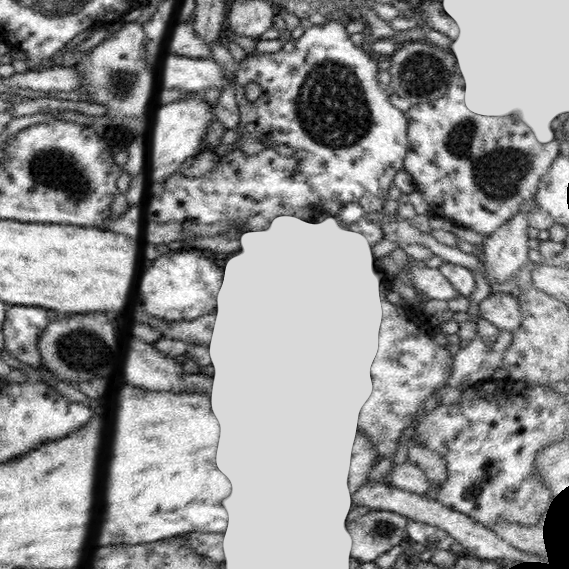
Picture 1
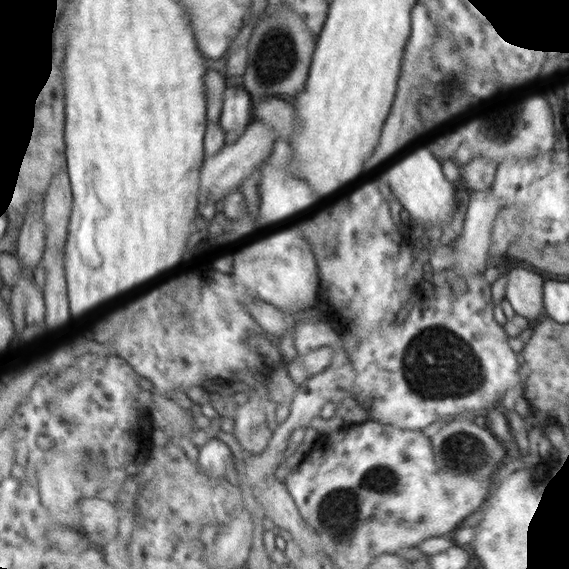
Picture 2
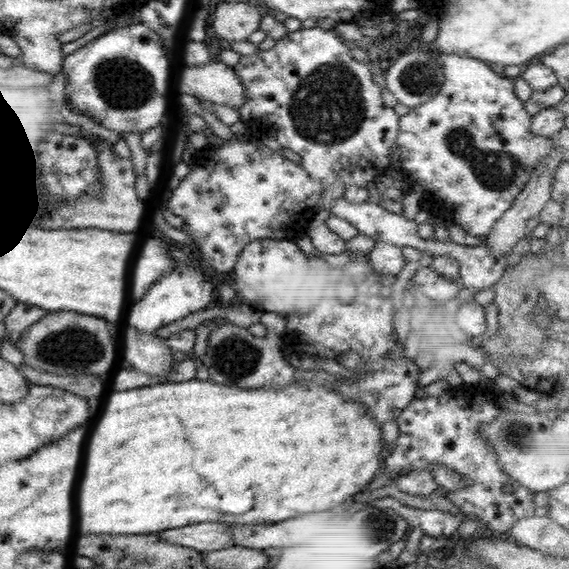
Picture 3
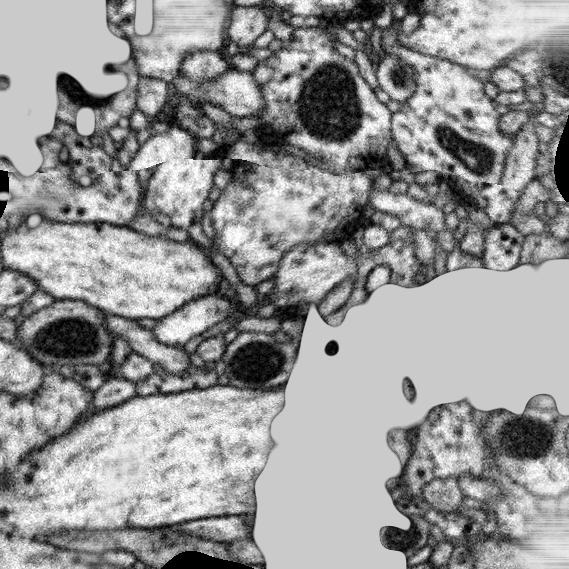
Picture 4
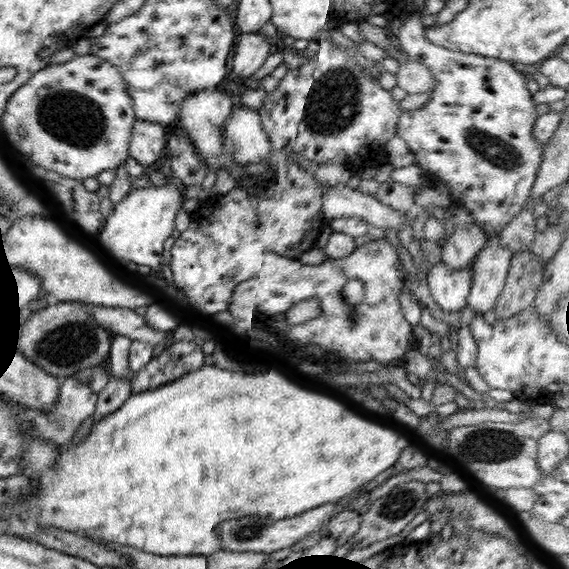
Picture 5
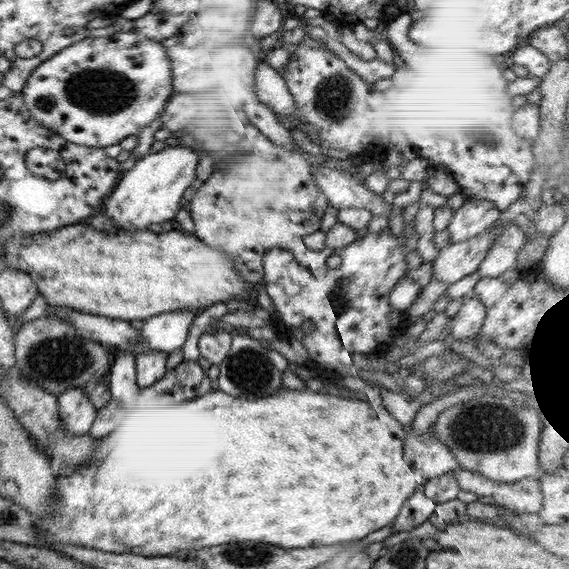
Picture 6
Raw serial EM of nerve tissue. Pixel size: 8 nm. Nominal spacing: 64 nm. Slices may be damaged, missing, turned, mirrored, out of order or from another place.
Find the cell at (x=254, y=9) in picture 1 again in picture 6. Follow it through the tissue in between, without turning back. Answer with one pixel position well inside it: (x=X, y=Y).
(x=268, y=17)

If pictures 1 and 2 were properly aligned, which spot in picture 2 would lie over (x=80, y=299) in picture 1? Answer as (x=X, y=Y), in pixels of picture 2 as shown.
(x=322, y=71)

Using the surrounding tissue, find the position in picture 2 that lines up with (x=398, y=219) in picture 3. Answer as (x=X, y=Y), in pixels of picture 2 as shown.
(x=316, y=412)

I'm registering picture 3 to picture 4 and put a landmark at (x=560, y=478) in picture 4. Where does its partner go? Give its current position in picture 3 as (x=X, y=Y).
(x=547, y=474)

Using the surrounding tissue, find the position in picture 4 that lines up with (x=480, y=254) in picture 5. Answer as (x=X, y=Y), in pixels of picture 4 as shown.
(x=494, y=238)

